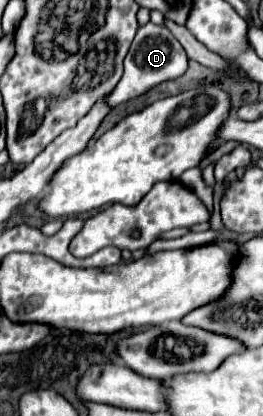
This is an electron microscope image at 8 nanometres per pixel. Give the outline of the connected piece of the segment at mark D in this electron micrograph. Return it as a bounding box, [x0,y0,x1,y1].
[106,22,188,108]

